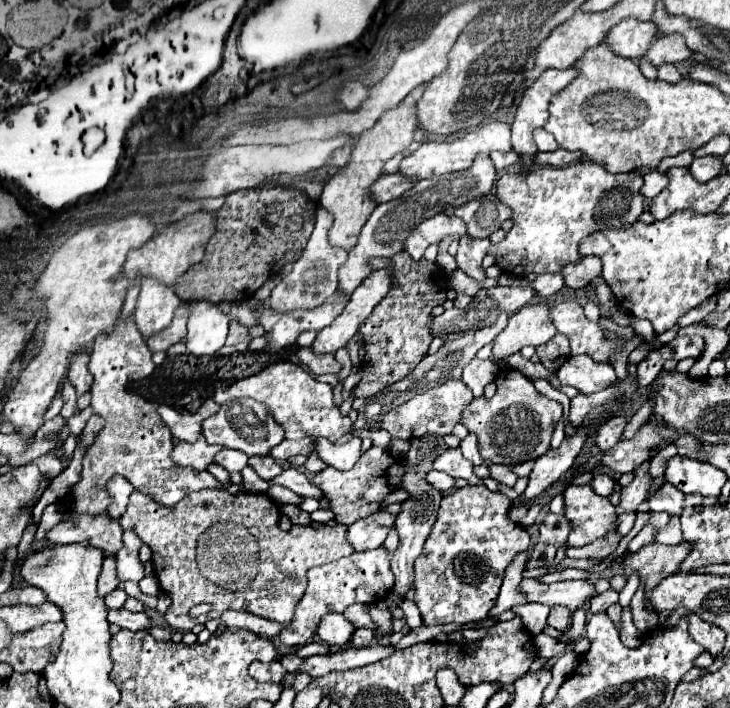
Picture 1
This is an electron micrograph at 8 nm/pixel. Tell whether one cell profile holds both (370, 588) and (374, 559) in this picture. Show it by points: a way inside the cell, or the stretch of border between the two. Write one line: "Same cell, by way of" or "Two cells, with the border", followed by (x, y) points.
Same cell, by way of (370, 579)

